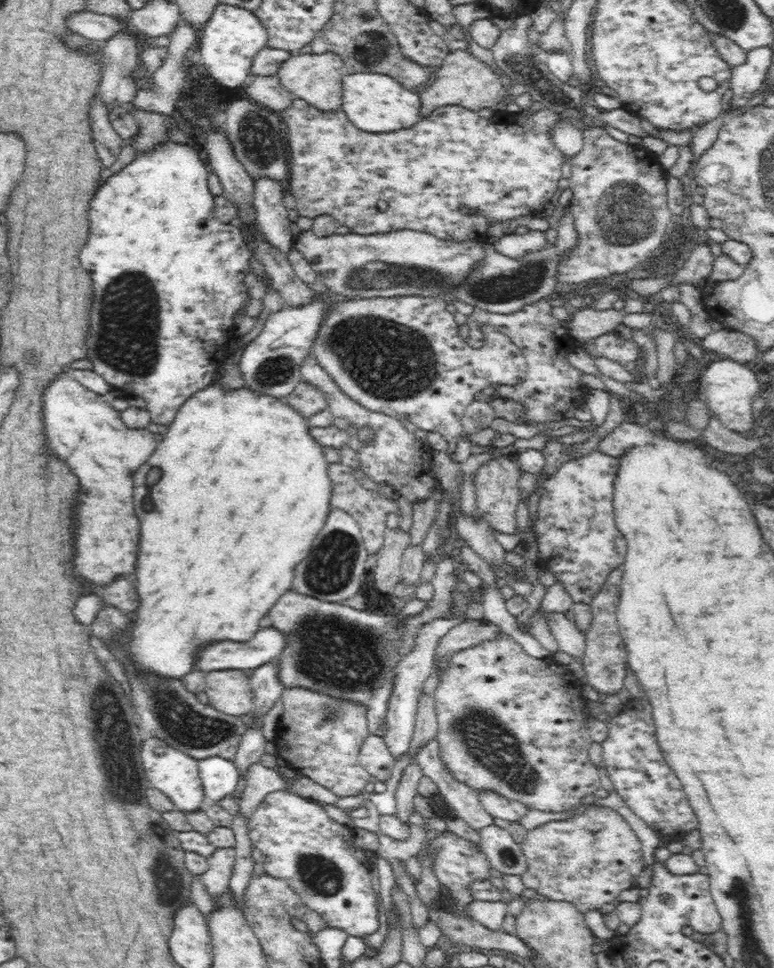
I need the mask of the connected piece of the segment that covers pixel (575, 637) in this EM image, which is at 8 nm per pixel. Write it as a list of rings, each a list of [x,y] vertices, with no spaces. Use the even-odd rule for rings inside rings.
[[[547,613],[545,615],[560,651],[580,661],[584,657],[586,642],[585,633],[582,633],[570,619],[569,614]]]

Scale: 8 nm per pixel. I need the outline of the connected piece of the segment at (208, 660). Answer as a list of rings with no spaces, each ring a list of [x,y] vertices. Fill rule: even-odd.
[[[264,626],[248,642],[212,642],[206,644],[198,658],[198,670],[240,669],[250,672],[256,667],[280,658],[286,647],[284,635],[274,628]]]

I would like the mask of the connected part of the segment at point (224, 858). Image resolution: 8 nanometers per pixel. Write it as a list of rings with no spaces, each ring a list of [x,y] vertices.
[[[235,847],[216,849],[211,855],[209,868],[200,879],[215,904],[222,893],[228,893],[229,878],[236,860]]]

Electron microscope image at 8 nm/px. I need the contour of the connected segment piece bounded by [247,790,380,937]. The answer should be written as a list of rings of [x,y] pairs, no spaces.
[[[282,790],[271,792],[264,797],[264,800],[260,802],[258,808],[254,810],[254,814],[248,819],[247,827],[249,828],[249,837],[251,838],[251,841],[262,853],[262,868],[264,868],[265,873],[271,877],[286,881],[289,886],[294,889],[294,892],[302,897],[302,901],[306,902],[306,905],[308,905],[310,909],[316,911],[322,919],[326,921],[327,926],[340,928],[349,935],[357,937],[363,937],[378,930],[380,920],[378,919],[378,909],[376,909],[376,892],[374,892],[374,888],[372,887],[372,876],[370,876],[372,866],[364,854],[365,848],[354,846],[353,828],[351,826],[342,825],[334,821],[330,818],[328,813],[326,813],[326,810],[320,803],[298,796],[297,794],[290,794],[287,790]]]

